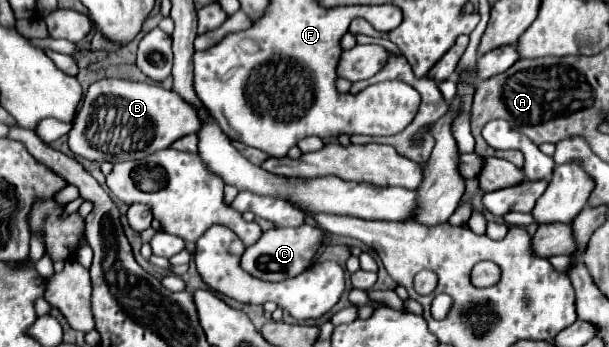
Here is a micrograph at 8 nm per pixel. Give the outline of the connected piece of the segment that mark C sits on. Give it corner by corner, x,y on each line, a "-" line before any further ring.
302,224
298,228
270,228
260,236
260,240
254,246
246,248
240,264
248,274
260,280
282,282
286,278
302,274
312,264
312,258
322,244
324,244
324,230
318,226

